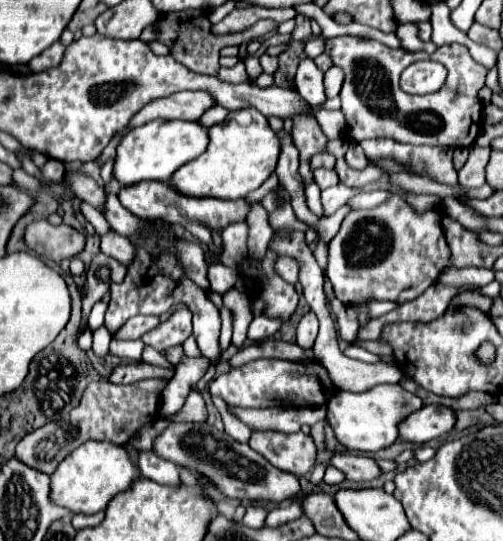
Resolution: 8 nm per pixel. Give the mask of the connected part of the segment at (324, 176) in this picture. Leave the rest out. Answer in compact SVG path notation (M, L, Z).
M318 167L314 171L314 183L320 187L320 189L326 189L326 187L332 187L336 185L340 179L338 179L338 173L336 169L324 169L324 167Z

